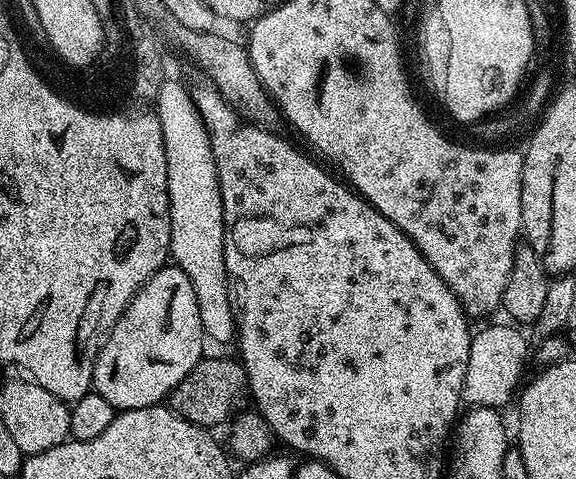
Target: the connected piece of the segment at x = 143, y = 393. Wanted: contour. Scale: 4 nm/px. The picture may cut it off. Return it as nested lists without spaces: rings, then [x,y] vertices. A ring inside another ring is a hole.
[[[175,265],[161,267],[149,280],[133,294],[132,301],[110,329],[101,345],[101,352],[93,362],[92,390],[98,395],[107,397],[111,405],[118,411],[156,407],[161,399],[168,396],[191,373],[191,369],[203,357],[201,351],[203,332],[199,321],[199,305],[195,301],[195,289],[191,289],[191,281],[187,273],[183,273]]]

